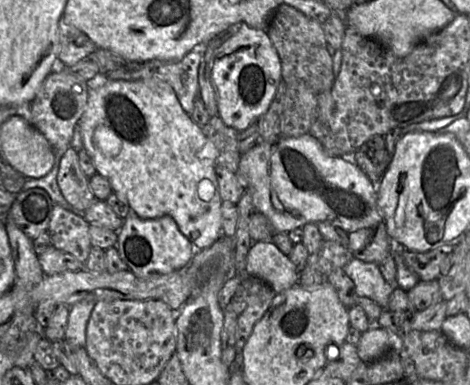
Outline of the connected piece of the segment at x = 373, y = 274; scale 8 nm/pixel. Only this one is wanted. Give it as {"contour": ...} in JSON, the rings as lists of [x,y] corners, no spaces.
{"contour":[[[354,257],[344,267],[344,271],[354,282],[357,296],[370,298],[382,309],[388,309],[389,298],[394,288],[384,279],[379,265]]]}

